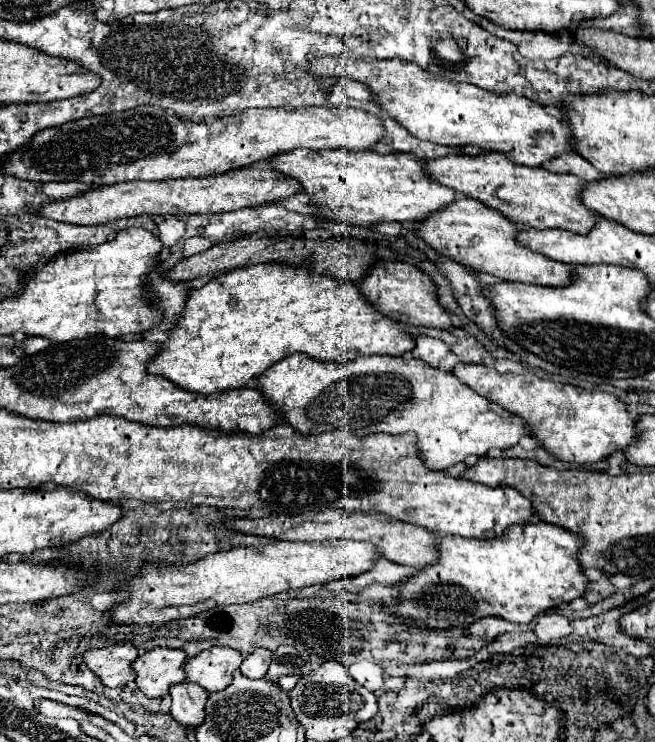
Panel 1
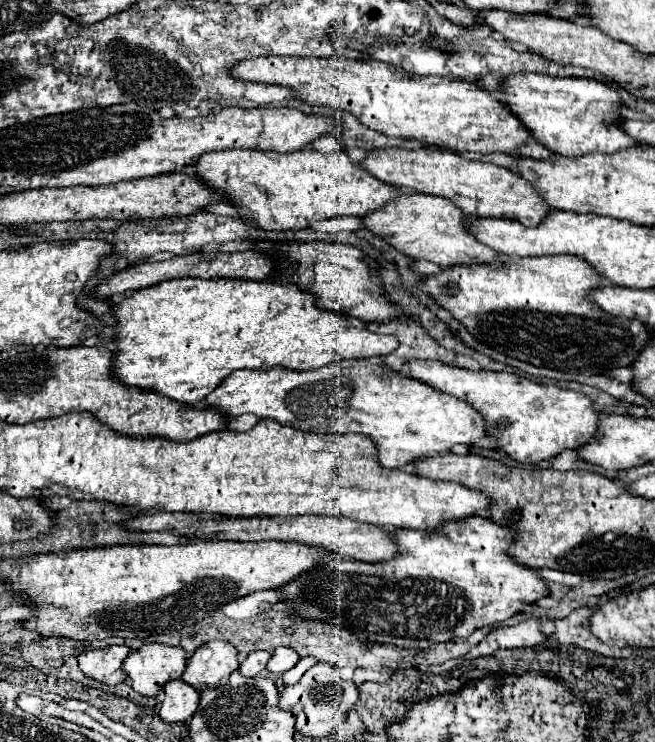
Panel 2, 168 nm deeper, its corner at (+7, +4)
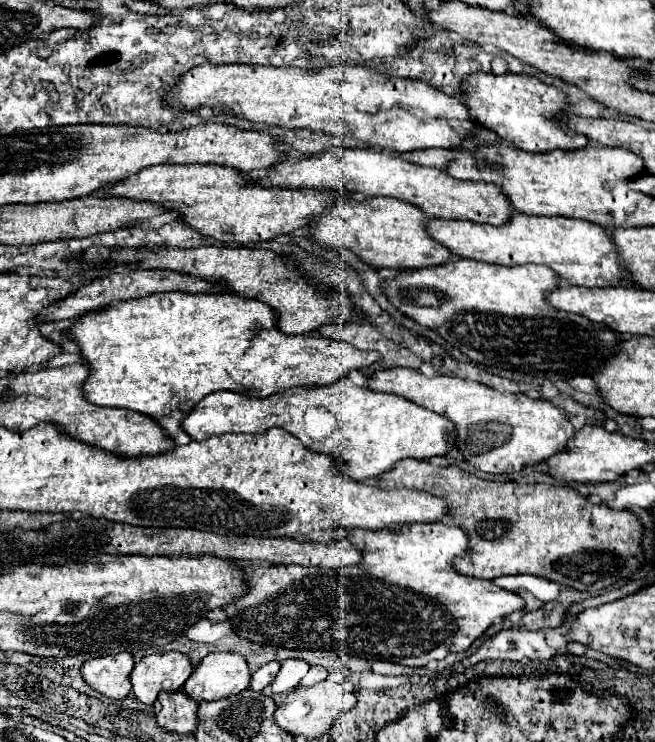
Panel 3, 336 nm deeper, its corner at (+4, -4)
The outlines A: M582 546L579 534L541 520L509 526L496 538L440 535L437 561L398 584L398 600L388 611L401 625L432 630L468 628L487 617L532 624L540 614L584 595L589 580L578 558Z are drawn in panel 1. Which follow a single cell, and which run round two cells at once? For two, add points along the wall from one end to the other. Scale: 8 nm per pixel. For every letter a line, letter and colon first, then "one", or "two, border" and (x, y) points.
A: one

